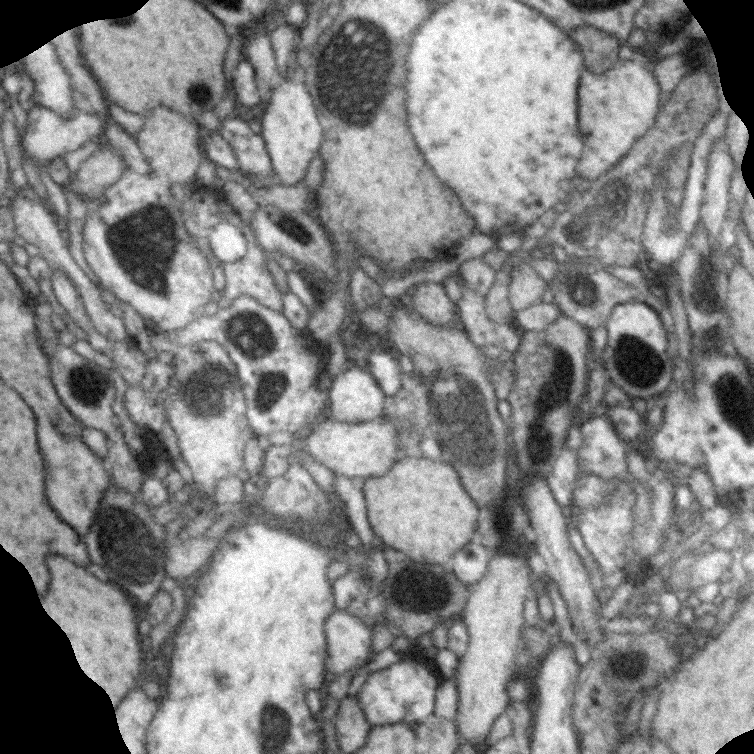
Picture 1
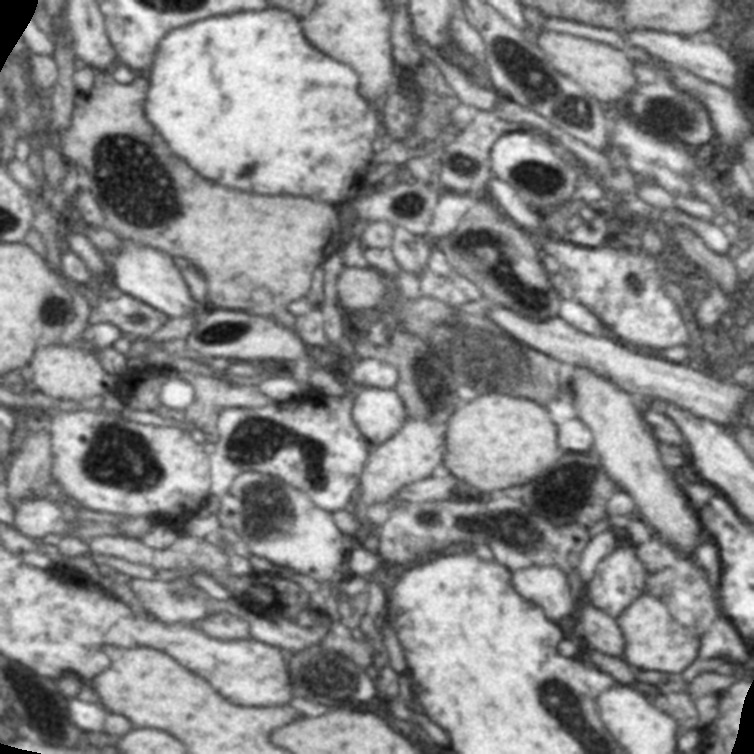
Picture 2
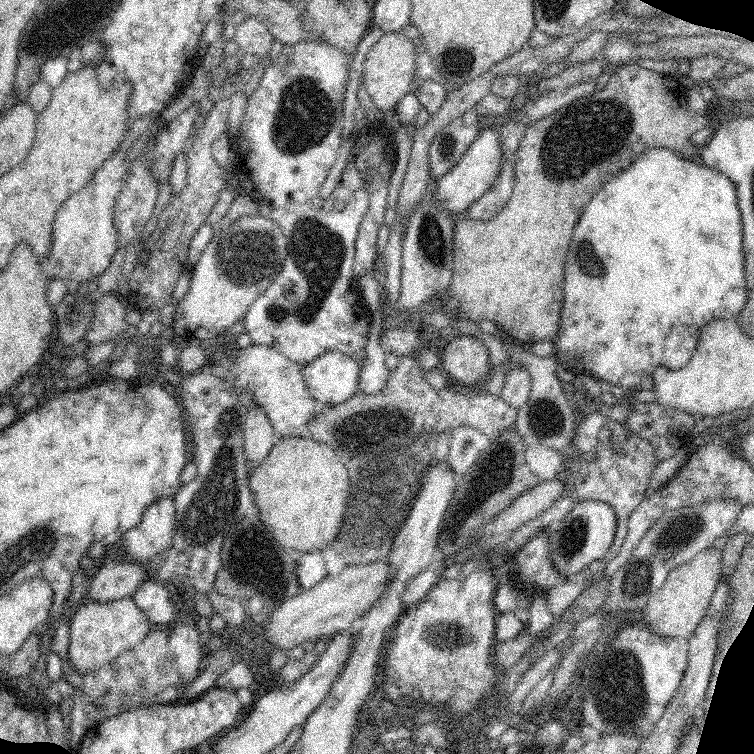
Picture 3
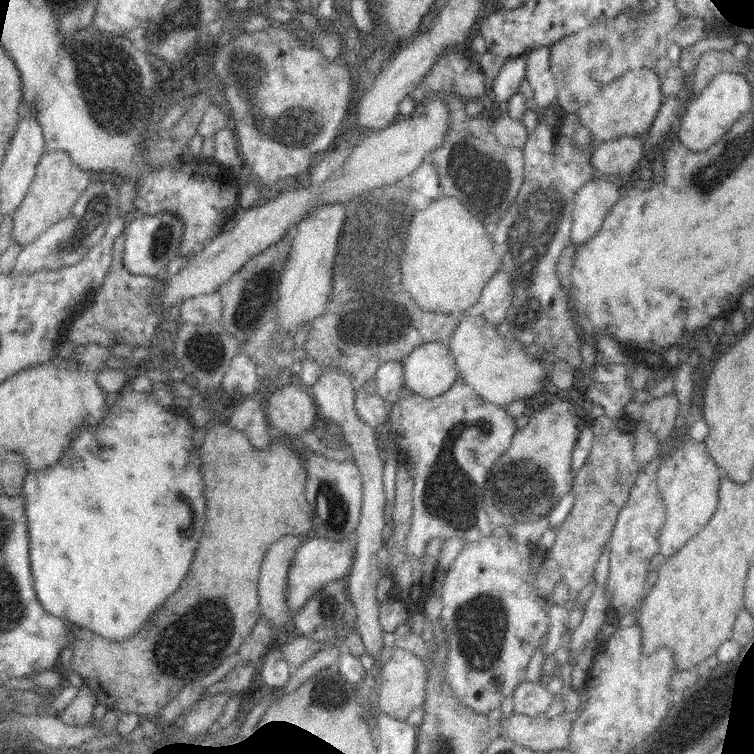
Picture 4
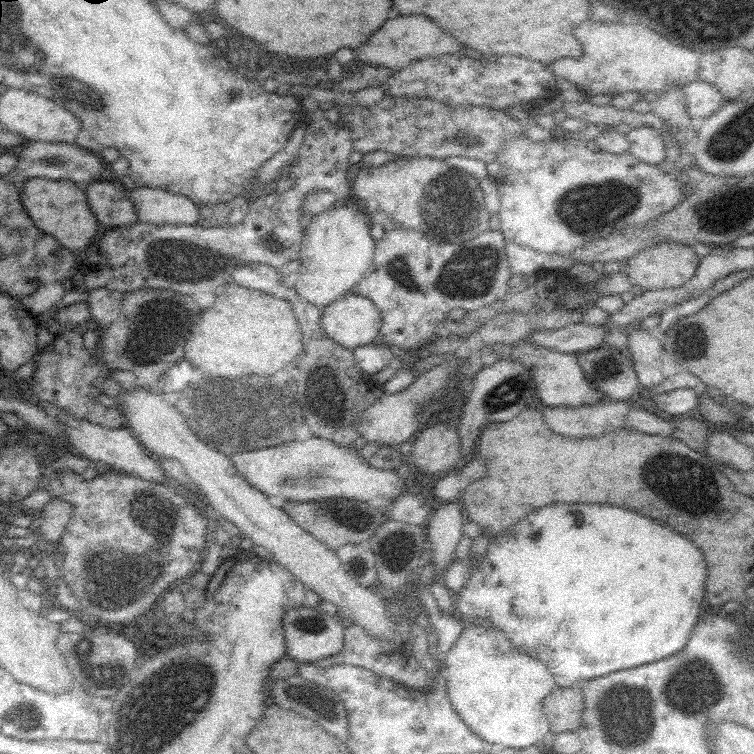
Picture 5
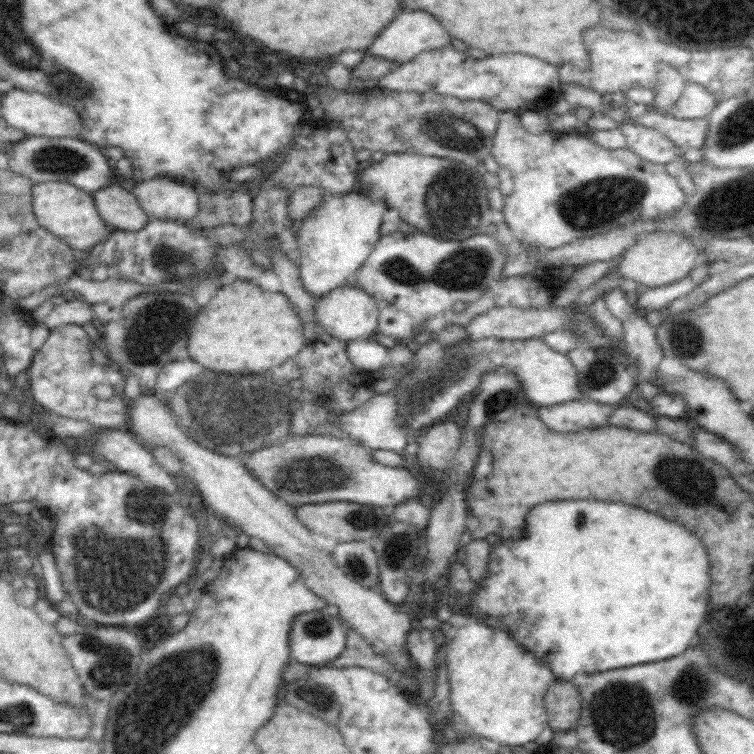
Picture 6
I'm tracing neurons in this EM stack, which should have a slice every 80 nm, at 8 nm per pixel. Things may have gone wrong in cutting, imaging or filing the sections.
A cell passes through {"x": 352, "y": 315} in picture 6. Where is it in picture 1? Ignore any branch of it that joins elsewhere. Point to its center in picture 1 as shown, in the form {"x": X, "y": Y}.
{"x": 356, "y": 395}

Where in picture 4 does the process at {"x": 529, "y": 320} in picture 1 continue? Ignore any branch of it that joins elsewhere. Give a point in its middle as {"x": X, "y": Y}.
{"x": 207, "y": 309}

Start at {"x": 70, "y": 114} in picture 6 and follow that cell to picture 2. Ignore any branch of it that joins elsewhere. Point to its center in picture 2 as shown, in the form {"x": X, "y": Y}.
{"x": 648, "y": 734}

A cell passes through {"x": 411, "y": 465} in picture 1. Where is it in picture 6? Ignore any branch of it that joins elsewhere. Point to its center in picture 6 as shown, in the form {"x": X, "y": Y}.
{"x": 243, "y": 330}

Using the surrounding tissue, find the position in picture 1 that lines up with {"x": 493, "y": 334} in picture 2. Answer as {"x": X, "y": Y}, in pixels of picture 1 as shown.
{"x": 488, "y": 430}

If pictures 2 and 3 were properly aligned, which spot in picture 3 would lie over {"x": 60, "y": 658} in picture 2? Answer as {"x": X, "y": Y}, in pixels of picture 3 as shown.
{"x": 114, "y": 45}

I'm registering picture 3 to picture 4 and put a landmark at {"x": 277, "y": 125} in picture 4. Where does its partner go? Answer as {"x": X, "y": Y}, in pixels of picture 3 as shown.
{"x": 454, "y": 637}

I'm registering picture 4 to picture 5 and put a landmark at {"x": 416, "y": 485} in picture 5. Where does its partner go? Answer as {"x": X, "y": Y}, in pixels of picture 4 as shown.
{"x": 263, "y": 387}

